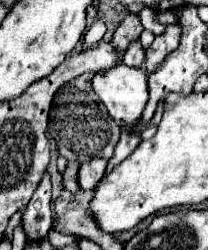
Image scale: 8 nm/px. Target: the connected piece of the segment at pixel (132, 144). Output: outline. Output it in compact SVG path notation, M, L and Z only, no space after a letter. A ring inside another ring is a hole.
M121 129L121 139L115 145L115 155L109 159L106 172L117 167L125 157L129 157L137 149L139 143L141 143L141 139L137 135L131 135L131 129Z

